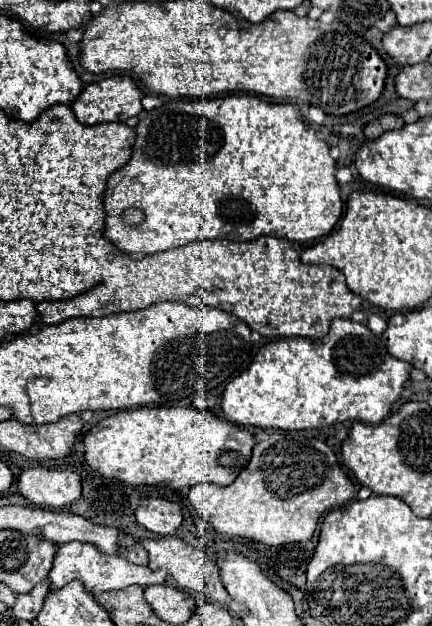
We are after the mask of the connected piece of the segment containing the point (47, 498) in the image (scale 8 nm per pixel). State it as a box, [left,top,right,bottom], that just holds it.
[19,470,81,510]

